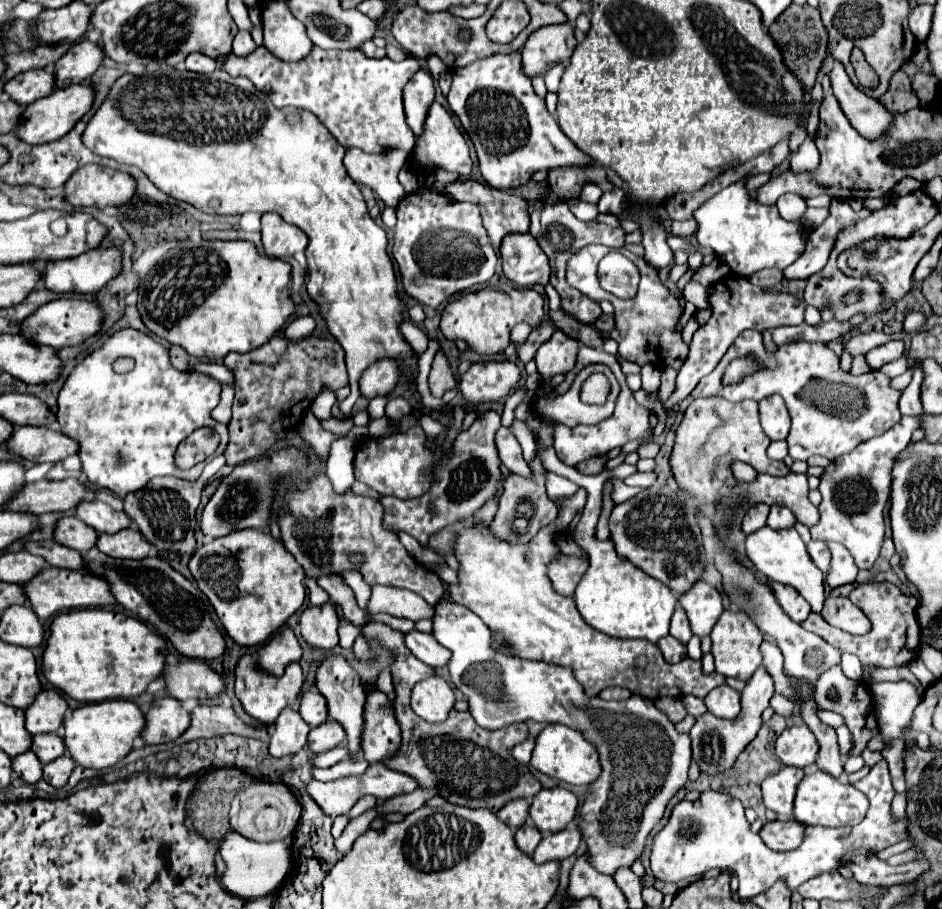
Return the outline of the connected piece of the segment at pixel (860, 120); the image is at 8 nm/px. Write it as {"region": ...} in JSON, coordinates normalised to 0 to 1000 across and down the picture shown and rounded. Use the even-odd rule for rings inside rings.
{"region":[[[886,68],[886,75],[882,77],[882,92],[895,125],[918,154],[933,154],[933,150],[942,147],[948,125],[931,108],[925,108],[906,95],[895,70],[891,68]]]}

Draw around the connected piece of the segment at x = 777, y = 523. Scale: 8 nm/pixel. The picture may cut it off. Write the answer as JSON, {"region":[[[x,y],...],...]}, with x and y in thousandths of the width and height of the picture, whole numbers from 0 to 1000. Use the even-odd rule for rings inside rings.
{"region":[[[818,557],[816,559],[816,568],[814,568],[814,579],[821,583],[829,583],[829,581],[840,581],[844,576],[844,568],[838,559],[833,557]]]}

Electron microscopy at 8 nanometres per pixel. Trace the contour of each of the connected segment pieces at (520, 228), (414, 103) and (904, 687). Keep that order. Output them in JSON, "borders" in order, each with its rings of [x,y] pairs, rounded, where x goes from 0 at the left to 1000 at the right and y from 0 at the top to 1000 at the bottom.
{"borders":[[[[487,196],[483,200],[472,202],[472,213],[483,218],[483,220],[498,220],[508,224],[511,229],[511,238],[513,238],[513,249],[525,271],[525,275],[530,275],[530,268],[534,264],[536,257],[540,255],[562,255],[562,233],[559,233],[559,220],[538,213],[534,209],[521,207],[521,205],[513,205],[500,196]]],[[[441,81],[428,99],[432,136],[441,147],[441,154],[449,147],[449,136],[453,132],[453,119],[462,110],[462,92],[458,81]]],[[[963,748],[923,752],[923,757],[929,768],[929,788],[933,792],[935,810],[956,812],[976,774],[976,757]]]]}

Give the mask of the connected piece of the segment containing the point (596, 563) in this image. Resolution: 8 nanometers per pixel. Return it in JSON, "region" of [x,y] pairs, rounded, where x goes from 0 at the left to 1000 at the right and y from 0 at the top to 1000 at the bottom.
{"region":[[[585,493],[576,495],[574,502],[576,502],[574,504],[576,510],[585,519],[602,524],[604,528],[608,528],[610,532],[617,532],[623,539],[623,554],[621,554],[619,565],[607,587],[607,593],[625,607],[625,616],[627,616],[623,629],[619,631],[619,638],[613,642],[613,649],[610,649],[613,671],[619,678],[619,682],[625,689],[630,689],[632,693],[636,693],[644,700],[651,700],[651,702],[685,702],[689,706],[697,706],[700,702],[708,700],[710,682],[712,682],[712,675],[714,675],[714,669],[719,662],[714,651],[704,640],[687,634],[683,627],[672,623],[668,616],[657,614],[653,609],[649,594],[636,596],[631,591],[634,572],[636,572],[636,561],[638,561],[642,526],[653,524],[662,528],[676,518],[675,513],[661,509],[650,518],[643,515],[636,524],[619,524],[610,515],[600,513]]]}

